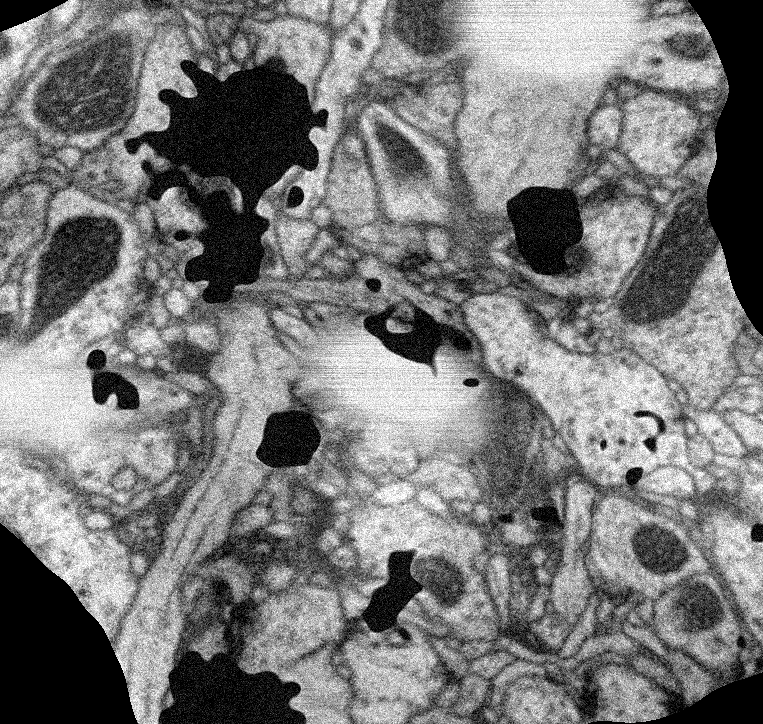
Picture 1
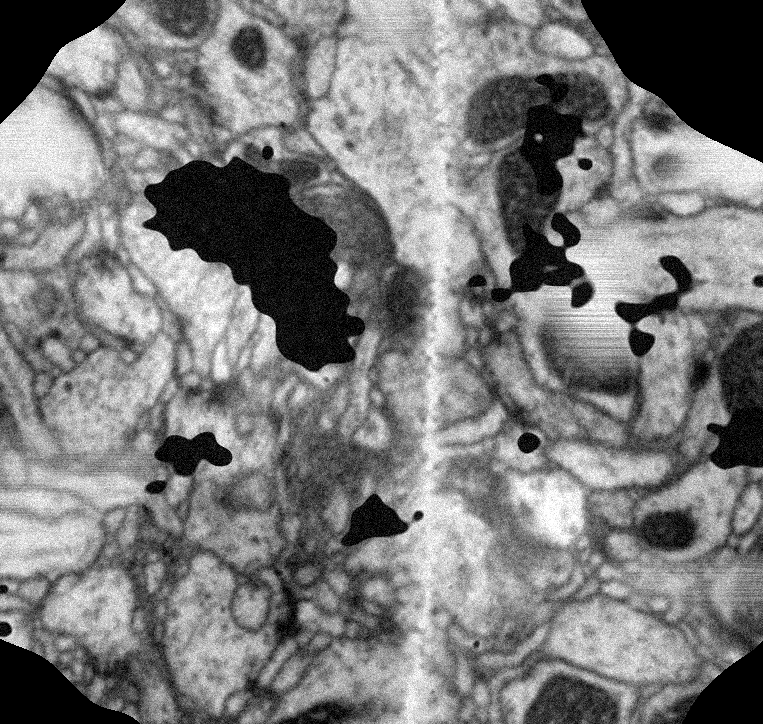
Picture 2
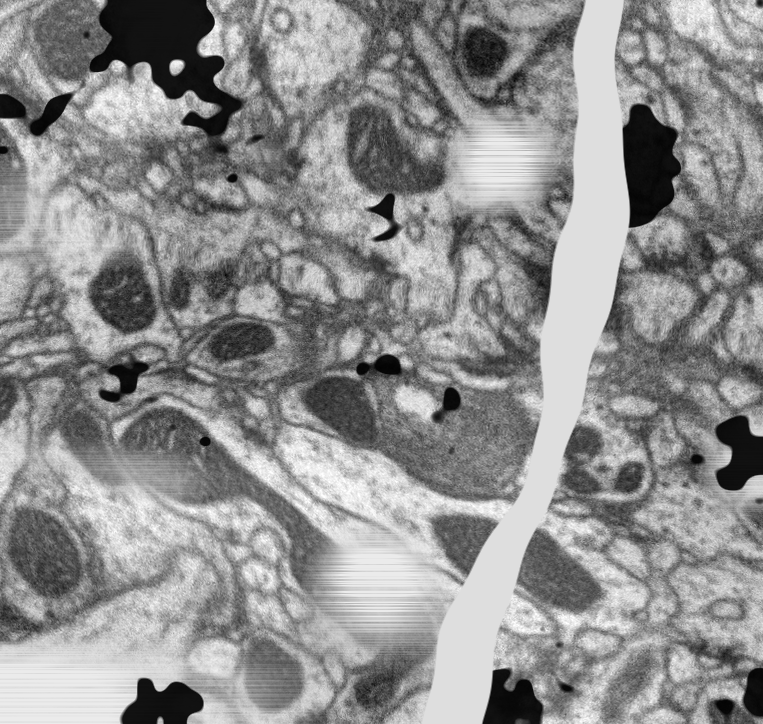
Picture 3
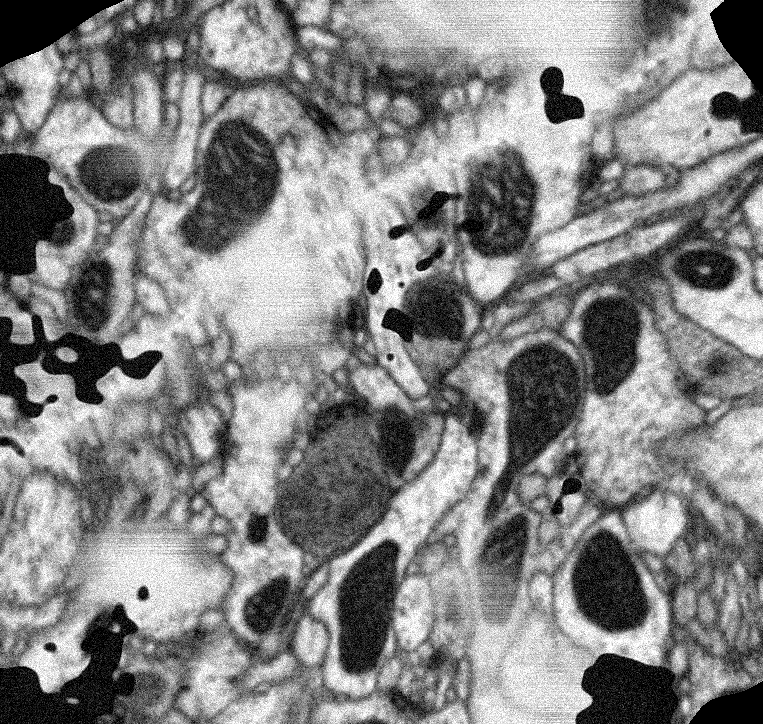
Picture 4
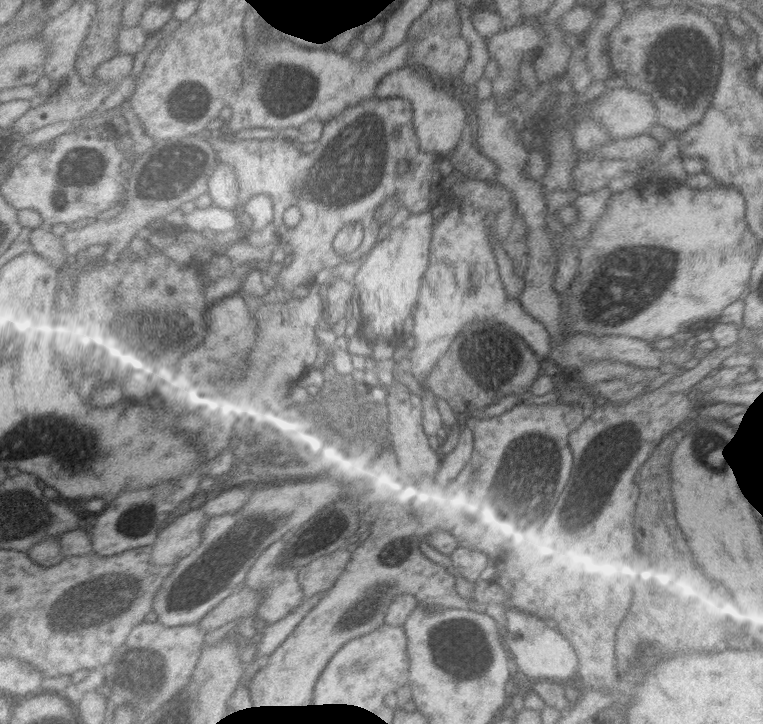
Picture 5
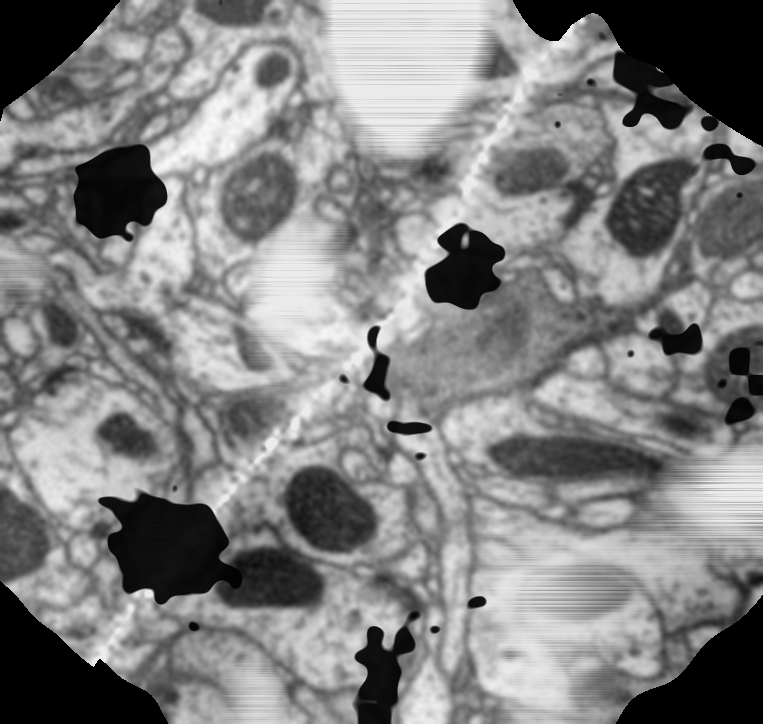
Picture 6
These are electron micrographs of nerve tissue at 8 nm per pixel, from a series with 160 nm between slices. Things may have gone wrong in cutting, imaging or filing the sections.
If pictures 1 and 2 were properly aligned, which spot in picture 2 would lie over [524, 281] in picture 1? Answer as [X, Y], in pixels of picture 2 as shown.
[491, 233]

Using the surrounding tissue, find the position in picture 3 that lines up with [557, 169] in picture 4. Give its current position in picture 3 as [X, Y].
[64, 279]

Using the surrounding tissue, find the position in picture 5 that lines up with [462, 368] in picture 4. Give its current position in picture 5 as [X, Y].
[478, 424]

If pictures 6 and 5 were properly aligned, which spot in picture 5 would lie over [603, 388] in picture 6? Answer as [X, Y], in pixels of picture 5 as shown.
[241, 522]

